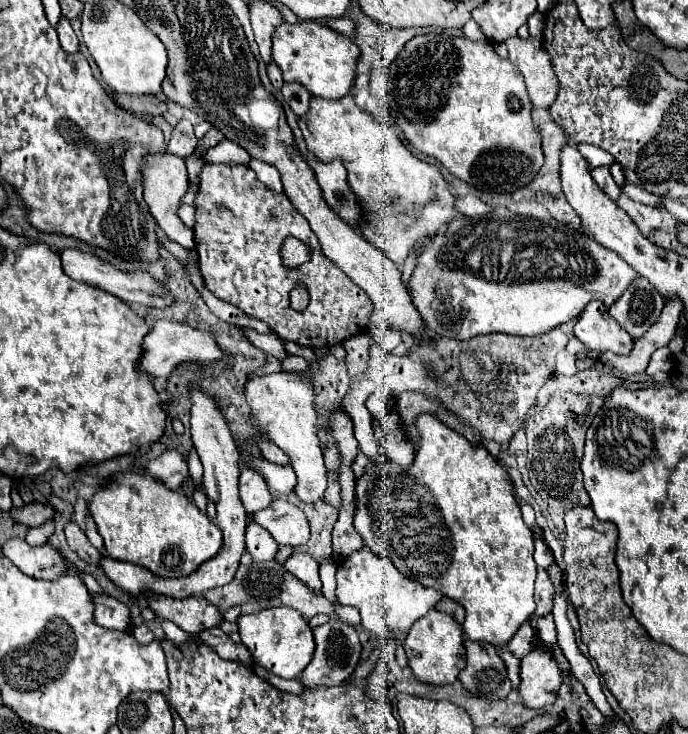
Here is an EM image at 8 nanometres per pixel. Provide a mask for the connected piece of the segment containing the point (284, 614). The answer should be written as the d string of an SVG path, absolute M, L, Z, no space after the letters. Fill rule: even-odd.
M268 608L254 614L242 614L238 618L242 644L248 646L254 660L268 672L292 680L310 664L314 654L314 638L308 622L294 608Z

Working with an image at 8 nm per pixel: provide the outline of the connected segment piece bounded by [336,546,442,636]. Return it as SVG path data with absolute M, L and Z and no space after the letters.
M362 546L360 550L352 552L348 558L344 558L338 564L336 580L338 580L338 588L336 588L338 602L342 606L358 608L362 616L362 626L374 636L386 636L390 634L390 630L408 632L410 626L418 618L434 610L434 606L442 598L438 590L426 588L420 582L414 582L402 576L388 558L380 558L372 554L368 546Z

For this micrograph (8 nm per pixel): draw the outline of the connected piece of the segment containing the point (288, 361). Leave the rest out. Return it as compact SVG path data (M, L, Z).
M288 354L285 359L281 360L281 365L283 365L281 366L282 371L296 372L298 374L307 372L309 369L309 363L304 358L291 354Z

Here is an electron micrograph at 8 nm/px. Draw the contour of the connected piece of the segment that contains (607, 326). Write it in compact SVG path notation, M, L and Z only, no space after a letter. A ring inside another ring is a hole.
M590 302L574 326L574 336L594 352L610 350L614 354L628 354L632 338L624 328L610 318L602 302Z

